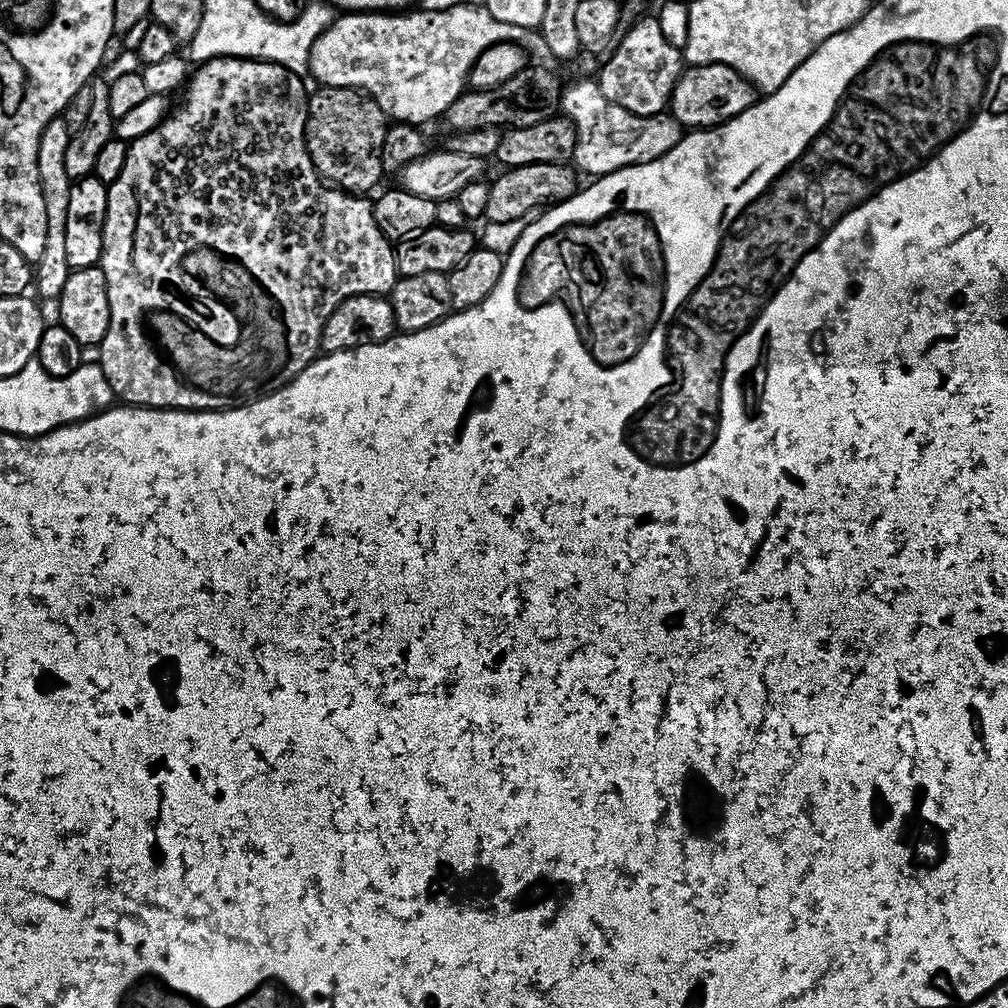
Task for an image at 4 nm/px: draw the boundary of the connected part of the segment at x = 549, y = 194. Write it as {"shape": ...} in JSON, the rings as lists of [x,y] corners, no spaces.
{"shape":[[[538,161],[535,164],[509,167],[502,172],[504,173],[496,181],[488,184],[486,194],[486,210],[483,219],[489,220],[492,224],[512,224],[520,219],[523,221],[545,206],[568,200],[578,191],[577,169],[567,163],[551,164],[548,161]]]}

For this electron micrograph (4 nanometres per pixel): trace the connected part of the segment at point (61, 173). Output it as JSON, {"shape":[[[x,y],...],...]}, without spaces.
{"shape":[[[57,118],[42,130],[42,138],[38,142],[38,182],[46,202],[46,250],[42,250],[42,258],[34,264],[34,292],[41,301],[59,298],[70,271],[66,262],[66,206],[70,202],[70,186],[74,181],[66,174],[69,135],[67,122],[64,118]]]}

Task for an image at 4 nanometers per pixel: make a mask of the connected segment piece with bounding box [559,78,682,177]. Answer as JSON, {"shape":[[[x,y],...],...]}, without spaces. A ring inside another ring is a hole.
{"shape":[[[580,78],[577,81],[563,89],[559,107],[576,128],[574,164],[581,173],[605,176],[607,172],[617,172],[631,164],[657,160],[680,141],[682,125],[670,114],[639,116],[607,100],[595,79]]]}

